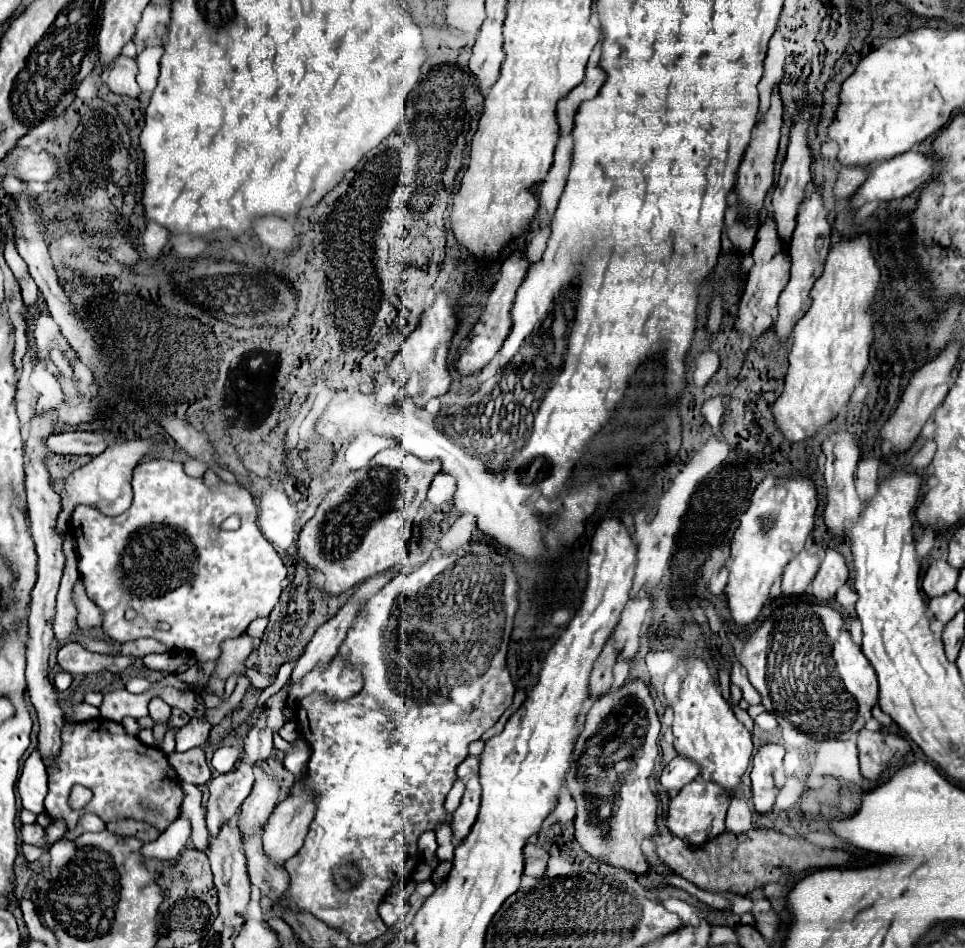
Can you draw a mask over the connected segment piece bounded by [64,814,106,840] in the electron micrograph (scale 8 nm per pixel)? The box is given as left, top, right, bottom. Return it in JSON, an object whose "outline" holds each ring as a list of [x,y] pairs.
{"outline":[[[84,814],[84,816],[80,818],[76,830],[66,832],[64,838],[68,838],[68,840],[76,840],[76,838],[78,838],[80,834],[84,834],[84,832],[102,832],[104,828],[106,828],[106,824],[104,824],[98,816],[94,816],[94,814]]]}

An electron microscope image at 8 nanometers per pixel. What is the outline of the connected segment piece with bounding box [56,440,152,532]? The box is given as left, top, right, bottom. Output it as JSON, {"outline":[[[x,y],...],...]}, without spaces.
{"outline":[[[128,440],[128,442],[122,442],[122,444],[112,444],[102,454],[94,456],[86,466],[72,472],[66,478],[64,492],[60,496],[62,510],[58,514],[56,528],[60,532],[66,532],[74,508],[80,506],[80,504],[94,506],[100,512],[106,512],[106,516],[118,516],[118,514],[126,512],[132,504],[132,486],[130,486],[132,470],[142,460],[142,456],[146,456],[150,452],[150,448],[152,448],[152,444],[148,440]]]}

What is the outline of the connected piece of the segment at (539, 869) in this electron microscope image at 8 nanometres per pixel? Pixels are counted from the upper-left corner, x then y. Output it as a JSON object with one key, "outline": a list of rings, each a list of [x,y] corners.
{"outline":[[[526,844],[526,848],[524,848],[524,874],[540,878],[544,874],[544,870],[546,870],[548,858],[550,856],[542,846]]]}

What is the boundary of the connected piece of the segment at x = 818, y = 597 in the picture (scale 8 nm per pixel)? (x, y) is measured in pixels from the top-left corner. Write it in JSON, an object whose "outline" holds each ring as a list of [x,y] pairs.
{"outline":[[[828,550],[824,562],[812,582],[812,598],[818,604],[826,604],[834,600],[836,590],[848,582],[848,566],[840,552]]]}

